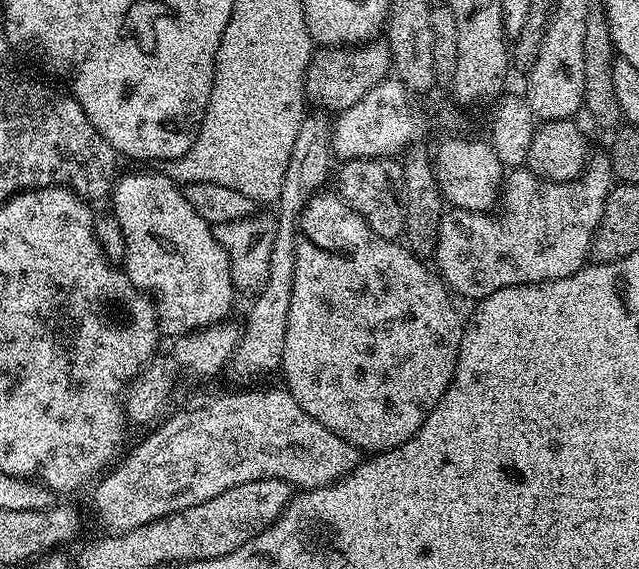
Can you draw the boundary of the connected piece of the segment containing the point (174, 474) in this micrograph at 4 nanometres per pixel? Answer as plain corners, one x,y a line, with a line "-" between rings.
284,388
241,390
238,394
225,394
206,406
171,414
153,428
158,430
151,431
129,455
126,453
92,487
93,506
106,531
120,532
137,528
156,518
166,518
168,514
174,514
183,508
203,504
239,484
260,478
282,478
294,487
314,490
317,486
338,482
343,475
353,471
359,461
356,446
335,436
335,432
323,428
319,420
311,420
311,416
307,416
307,412
299,408
297,401

